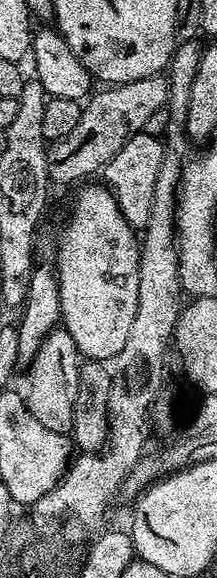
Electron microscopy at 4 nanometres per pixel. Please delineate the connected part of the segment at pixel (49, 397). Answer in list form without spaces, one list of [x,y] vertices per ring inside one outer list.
[[[56,327],[45,336],[28,368],[29,391],[26,390],[26,403],[32,416],[42,422],[52,432],[68,434],[73,428],[74,409],[78,391],[82,385],[81,355],[74,343],[74,338],[63,327]]]

